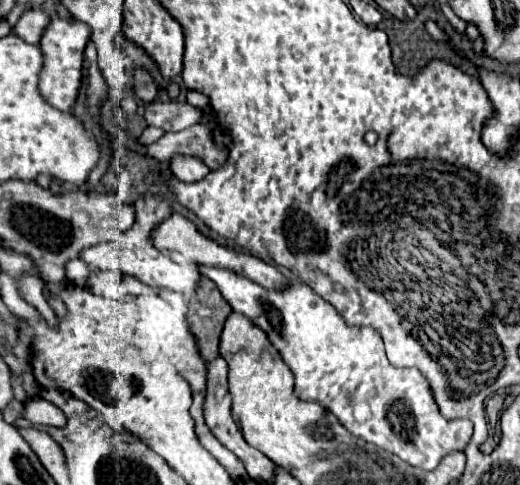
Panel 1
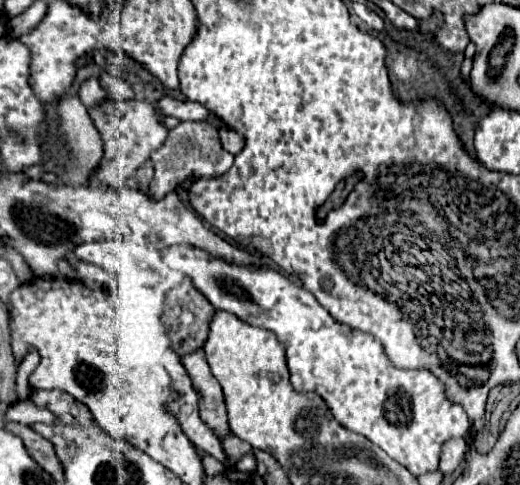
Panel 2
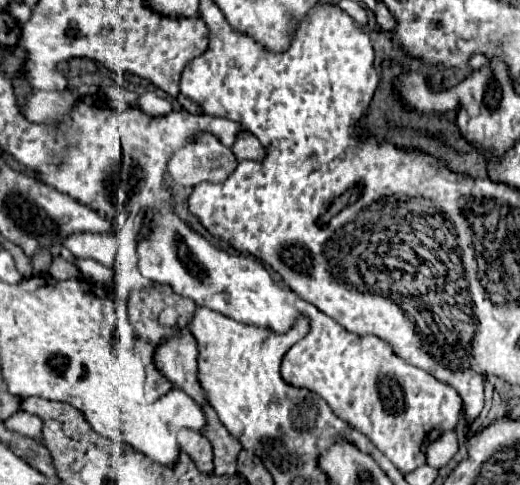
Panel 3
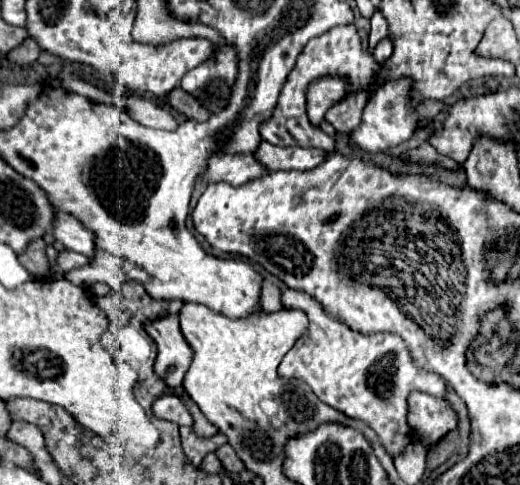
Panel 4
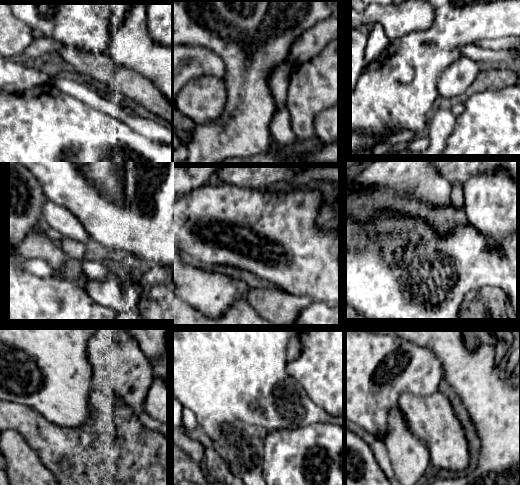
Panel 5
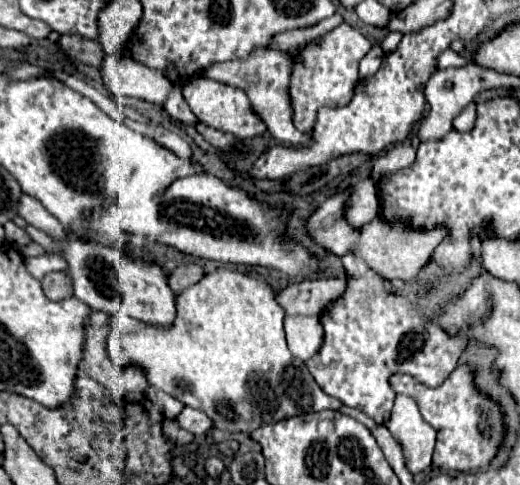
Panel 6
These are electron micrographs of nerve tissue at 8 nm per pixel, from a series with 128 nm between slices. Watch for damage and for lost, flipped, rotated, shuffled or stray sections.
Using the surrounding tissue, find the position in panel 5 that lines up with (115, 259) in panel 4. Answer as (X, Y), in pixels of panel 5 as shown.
(125, 254)

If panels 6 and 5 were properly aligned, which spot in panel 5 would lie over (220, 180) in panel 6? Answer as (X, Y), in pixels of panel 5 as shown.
(211, 186)

